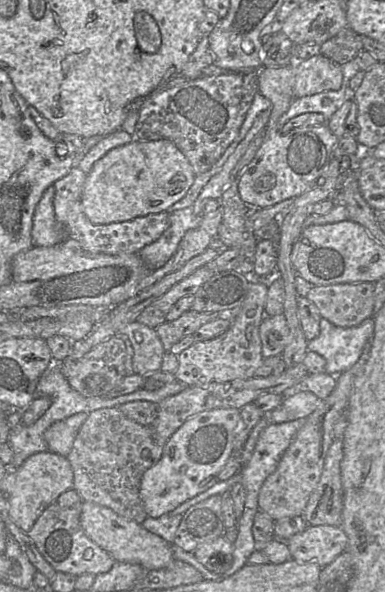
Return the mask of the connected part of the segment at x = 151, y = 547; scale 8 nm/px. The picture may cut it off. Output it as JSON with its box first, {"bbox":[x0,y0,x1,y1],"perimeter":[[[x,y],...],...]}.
{"bbox":[80,501,175,570],"perimeter":[[[84,501],[80,525],[90,540],[107,551],[118,562],[136,563],[145,570],[156,570],[168,566],[175,559],[170,543],[149,532],[136,521],[118,515],[108,507]]]}

